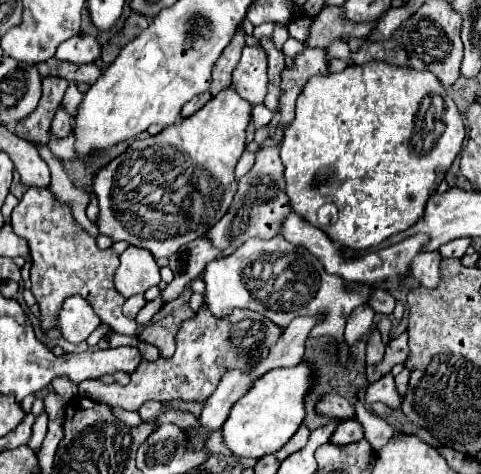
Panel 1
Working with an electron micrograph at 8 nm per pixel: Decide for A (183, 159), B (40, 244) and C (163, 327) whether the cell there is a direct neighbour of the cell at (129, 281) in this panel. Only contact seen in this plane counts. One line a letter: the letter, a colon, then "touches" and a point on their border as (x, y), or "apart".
A: touches (145, 249)
B: touches (114, 281)
C: apart

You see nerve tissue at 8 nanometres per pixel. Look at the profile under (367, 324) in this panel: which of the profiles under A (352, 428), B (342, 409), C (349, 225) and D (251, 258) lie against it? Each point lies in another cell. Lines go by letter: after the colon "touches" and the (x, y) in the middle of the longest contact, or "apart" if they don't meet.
A: apart
B: apart
C: apart
D: touches (349, 315)

